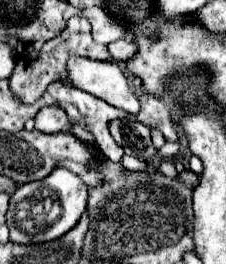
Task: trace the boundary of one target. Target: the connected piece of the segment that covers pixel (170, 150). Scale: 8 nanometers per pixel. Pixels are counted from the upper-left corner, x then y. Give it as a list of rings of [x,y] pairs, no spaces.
[[[167,142],[163,148],[159,148],[157,154],[161,160],[175,160],[177,152],[179,152],[179,142]]]

